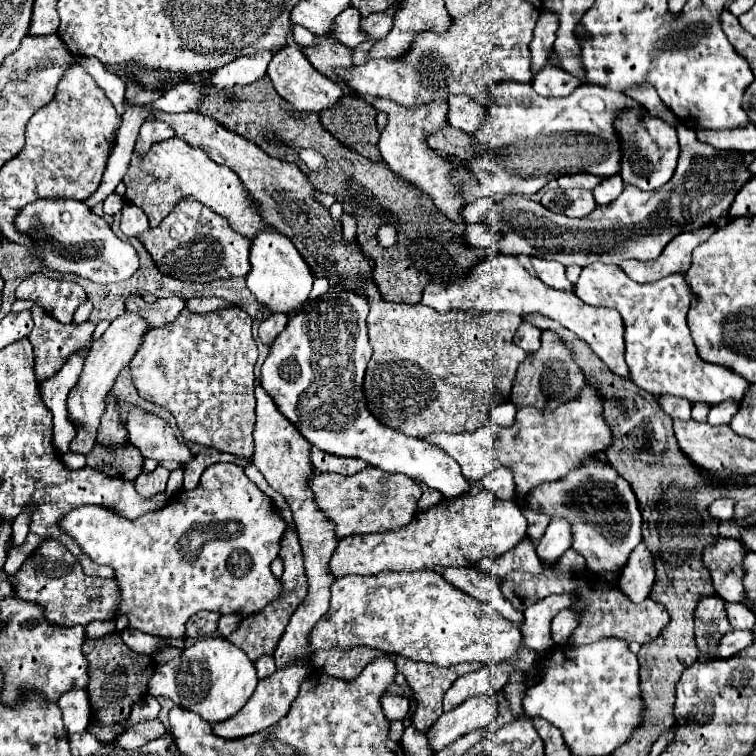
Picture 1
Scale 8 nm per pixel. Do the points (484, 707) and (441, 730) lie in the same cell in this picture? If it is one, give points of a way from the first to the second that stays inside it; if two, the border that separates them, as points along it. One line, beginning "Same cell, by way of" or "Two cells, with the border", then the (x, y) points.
Same cell, by way of (444, 735)

